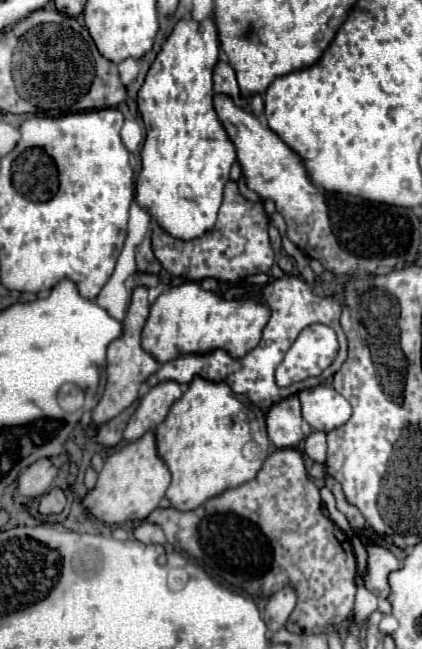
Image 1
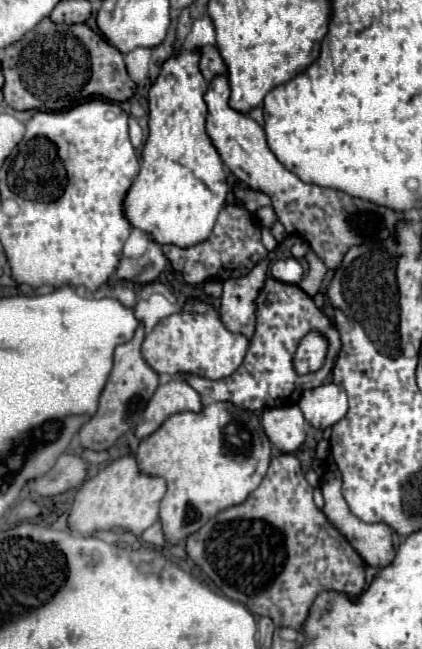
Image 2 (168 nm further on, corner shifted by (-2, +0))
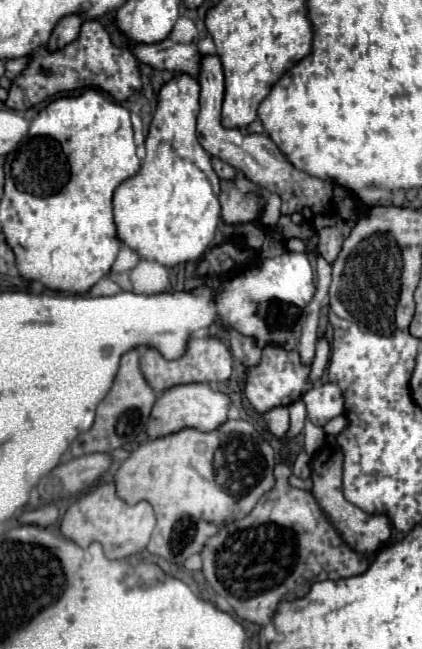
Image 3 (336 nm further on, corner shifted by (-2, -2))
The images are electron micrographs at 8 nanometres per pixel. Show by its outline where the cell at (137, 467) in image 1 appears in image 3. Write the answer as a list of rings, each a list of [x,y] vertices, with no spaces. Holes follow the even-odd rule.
[[[106,482],[94,488],[92,492],[84,494],[74,502],[66,516],[62,518],[60,532],[64,538],[74,540],[78,546],[90,546],[92,542],[100,542],[104,546],[104,552],[108,558],[124,558],[136,552],[142,552],[150,540],[150,534],[156,526],[156,516],[150,506],[150,502],[142,500],[138,504],[126,504],[116,494],[116,484]]]

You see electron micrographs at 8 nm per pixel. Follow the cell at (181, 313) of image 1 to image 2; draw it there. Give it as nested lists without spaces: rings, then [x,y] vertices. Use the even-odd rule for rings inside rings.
[[[200,300],[188,302],[180,314],[172,314],[162,320],[142,344],[142,356],[154,372],[170,376],[196,372],[196,376],[208,376],[210,380],[226,378],[236,372],[244,360],[246,350],[248,340],[242,334],[228,332],[220,322],[218,312]]]

